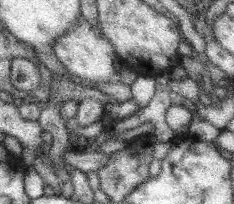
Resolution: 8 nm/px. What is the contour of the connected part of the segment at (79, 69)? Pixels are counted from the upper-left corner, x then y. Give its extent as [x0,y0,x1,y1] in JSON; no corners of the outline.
[52,16,118,83]

